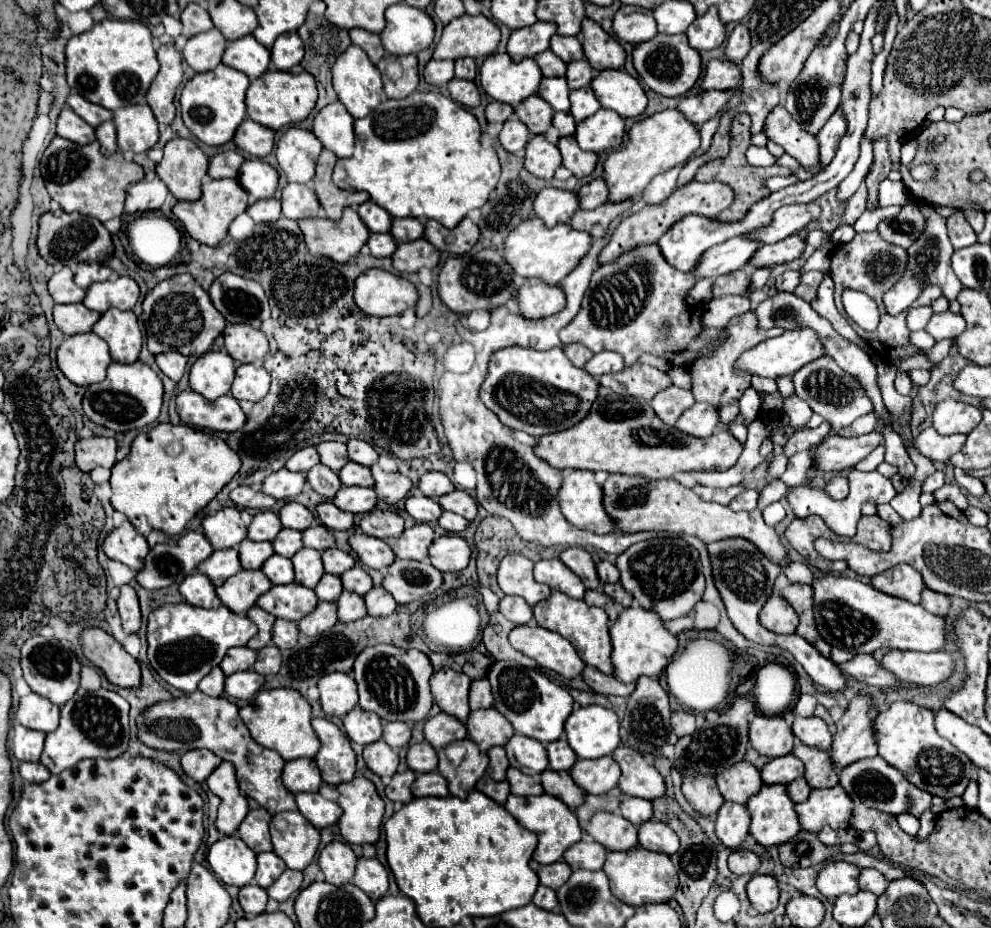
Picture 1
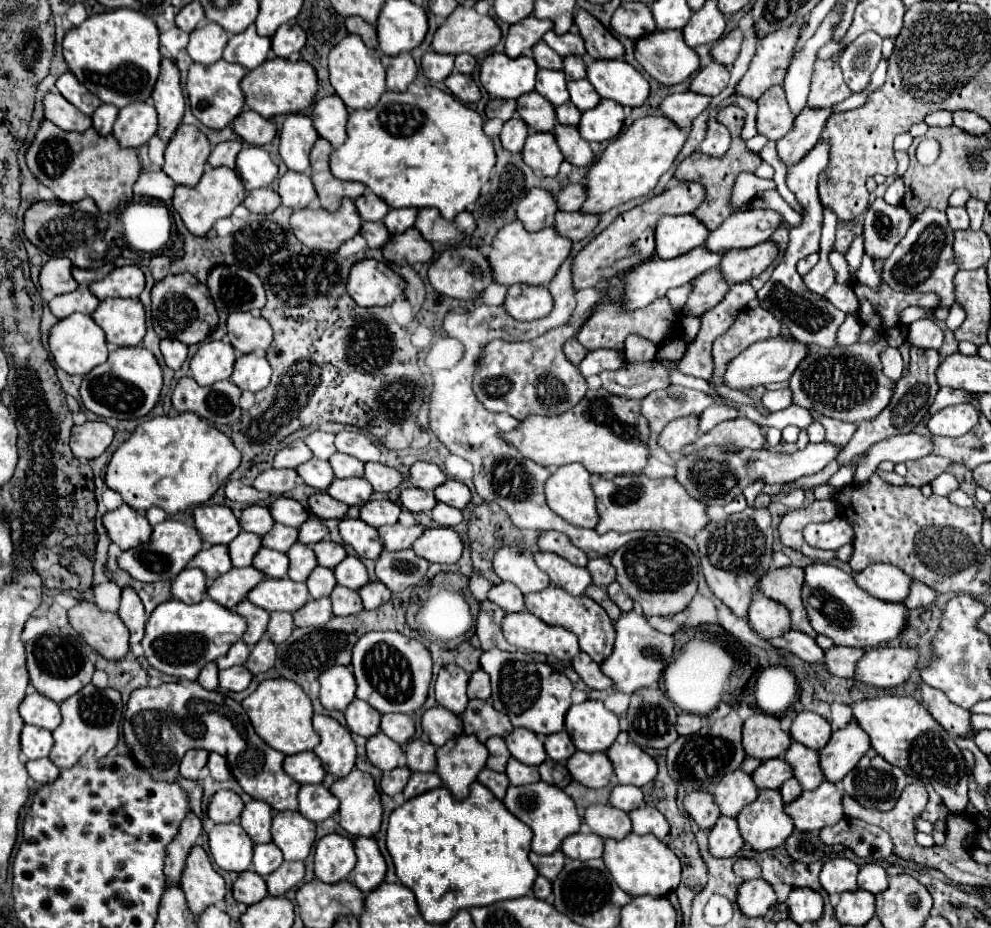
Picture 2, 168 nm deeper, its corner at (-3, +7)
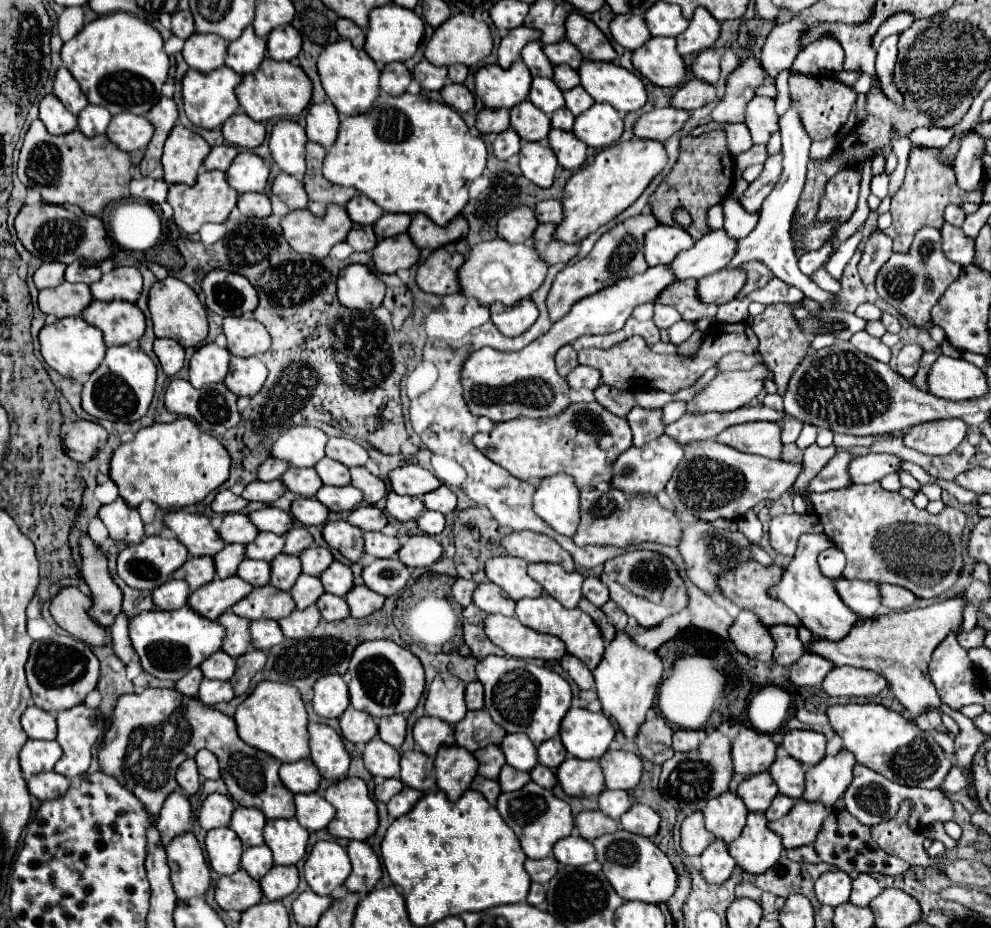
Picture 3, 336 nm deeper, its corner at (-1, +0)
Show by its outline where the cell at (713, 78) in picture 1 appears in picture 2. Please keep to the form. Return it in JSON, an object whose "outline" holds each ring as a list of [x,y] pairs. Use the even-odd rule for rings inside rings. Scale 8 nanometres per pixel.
{"outline":[[[711,61],[705,69],[701,69],[695,75],[695,79],[689,85],[689,91],[715,97],[727,87],[727,83],[729,83],[729,71],[723,65]]]}

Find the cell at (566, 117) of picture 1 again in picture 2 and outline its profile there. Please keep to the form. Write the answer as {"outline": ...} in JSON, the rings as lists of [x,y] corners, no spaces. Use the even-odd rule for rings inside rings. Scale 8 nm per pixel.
{"outline":[[[571,101],[555,107],[555,113],[557,113],[557,121],[559,121],[559,123],[563,123],[563,125],[573,125],[573,127],[579,125],[581,113],[579,113],[579,109],[577,109]]]}

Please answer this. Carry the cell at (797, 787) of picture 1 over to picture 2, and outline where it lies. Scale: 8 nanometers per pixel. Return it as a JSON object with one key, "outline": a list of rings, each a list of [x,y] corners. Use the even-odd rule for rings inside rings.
{"outline":[[[791,777],[789,781],[785,781],[785,785],[779,789],[779,793],[781,793],[781,797],[783,797],[783,803],[791,803],[791,801],[795,801],[799,795],[801,795],[801,787],[799,787],[799,781],[795,779],[795,777]]]}

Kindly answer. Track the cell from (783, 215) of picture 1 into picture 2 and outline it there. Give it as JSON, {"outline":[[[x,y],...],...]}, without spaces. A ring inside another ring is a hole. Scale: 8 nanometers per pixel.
{"outline":[[[771,209],[759,211],[737,211],[731,213],[723,225],[711,231],[711,237],[703,243],[707,251],[731,251],[731,249],[747,249],[751,245],[759,245],[771,237],[771,233],[781,225],[781,215]]]}

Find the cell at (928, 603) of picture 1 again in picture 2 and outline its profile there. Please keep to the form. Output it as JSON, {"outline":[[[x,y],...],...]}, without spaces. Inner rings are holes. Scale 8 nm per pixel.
{"outline":[[[913,581],[911,583],[911,593],[903,599],[903,605],[909,605],[909,609],[915,609],[915,607],[927,607],[935,601],[937,593],[927,587],[925,583],[919,583],[919,581]]]}

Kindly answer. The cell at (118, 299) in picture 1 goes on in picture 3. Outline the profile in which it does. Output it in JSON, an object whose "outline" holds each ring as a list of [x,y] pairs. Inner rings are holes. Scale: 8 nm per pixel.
{"outline":[[[113,268],[91,286],[95,300],[127,300],[137,302],[143,290],[143,278],[137,268]]]}

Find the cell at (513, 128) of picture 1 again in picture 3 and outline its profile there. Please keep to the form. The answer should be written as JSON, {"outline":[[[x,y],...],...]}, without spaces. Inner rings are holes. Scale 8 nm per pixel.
{"outline":[[[507,128],[505,132],[499,132],[493,140],[493,152],[499,160],[509,160],[511,156],[519,154],[521,150],[521,138],[513,128]]]}

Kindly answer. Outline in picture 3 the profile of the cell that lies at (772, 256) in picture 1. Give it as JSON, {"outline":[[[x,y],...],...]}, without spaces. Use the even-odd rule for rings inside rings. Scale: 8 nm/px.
{"outline":[[[723,268],[719,272],[713,272],[711,276],[701,278],[697,294],[705,302],[721,306],[739,294],[739,290],[745,286],[745,280],[747,274],[743,268]]]}

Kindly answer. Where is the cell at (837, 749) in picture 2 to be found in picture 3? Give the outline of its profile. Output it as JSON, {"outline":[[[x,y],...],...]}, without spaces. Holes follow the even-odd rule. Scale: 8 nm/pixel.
{"outline":[[[839,750],[835,756],[827,754],[819,764],[809,766],[805,774],[805,800],[819,800],[825,806],[833,806],[851,784],[853,768],[857,760],[849,750]]]}

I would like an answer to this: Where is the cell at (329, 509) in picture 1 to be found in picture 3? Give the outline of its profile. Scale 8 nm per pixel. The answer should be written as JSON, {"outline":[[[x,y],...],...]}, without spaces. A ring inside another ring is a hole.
{"outline":[[[297,498],[291,504],[291,514],[303,526],[319,526],[319,524],[325,524],[329,520],[331,510],[315,498]]]}

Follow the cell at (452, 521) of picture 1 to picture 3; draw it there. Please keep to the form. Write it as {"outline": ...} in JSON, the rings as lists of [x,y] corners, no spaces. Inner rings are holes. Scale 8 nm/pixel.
{"outline":[[[425,510],[419,518],[417,518],[419,528],[429,534],[429,536],[437,536],[443,532],[445,528],[445,516],[441,512],[433,512],[433,510]]]}

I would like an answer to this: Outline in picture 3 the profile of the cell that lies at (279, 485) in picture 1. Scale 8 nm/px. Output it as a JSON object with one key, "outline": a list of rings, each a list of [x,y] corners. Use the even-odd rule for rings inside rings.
{"outline":[[[255,480],[251,482],[245,492],[241,494],[245,500],[249,502],[263,502],[263,504],[271,504],[277,498],[281,498],[285,494],[285,484],[281,480],[273,480],[273,482],[263,482],[263,480]]]}

